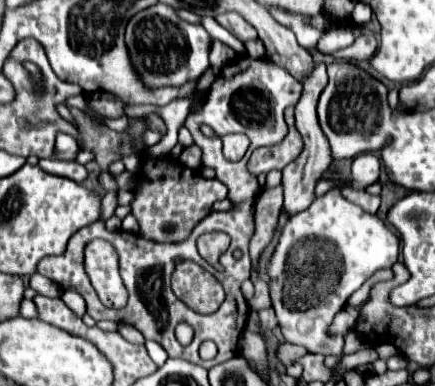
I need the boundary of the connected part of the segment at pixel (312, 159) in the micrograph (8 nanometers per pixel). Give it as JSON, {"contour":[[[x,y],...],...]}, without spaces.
{"contour":[[[325,62],[317,64],[311,72],[311,76],[307,76],[307,80],[301,80],[303,84],[303,92],[301,98],[295,106],[295,126],[303,136],[305,148],[301,152],[301,156],[287,164],[283,168],[283,188],[285,188],[285,202],[283,202],[283,210],[287,216],[293,216],[301,210],[305,210],[313,200],[315,200],[315,184],[321,178],[321,174],[329,168],[331,164],[331,148],[327,148],[327,136],[323,134],[323,130],[319,128],[319,120],[317,120],[317,100],[321,90],[327,86],[327,72],[325,72]]]}

